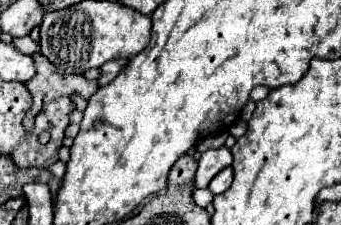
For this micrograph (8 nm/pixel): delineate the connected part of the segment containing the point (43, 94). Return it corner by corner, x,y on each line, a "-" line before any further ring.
41,53
33,55
37,75
27,83
27,89
33,95
35,105
29,109
23,119
23,126
26,131
31,131
34,127
35,115
41,111
41,107
57,97
71,97
71,95
81,95
83,99
89,99
97,89
97,81
87,81
83,75
67,75
61,73
55,65
51,65

